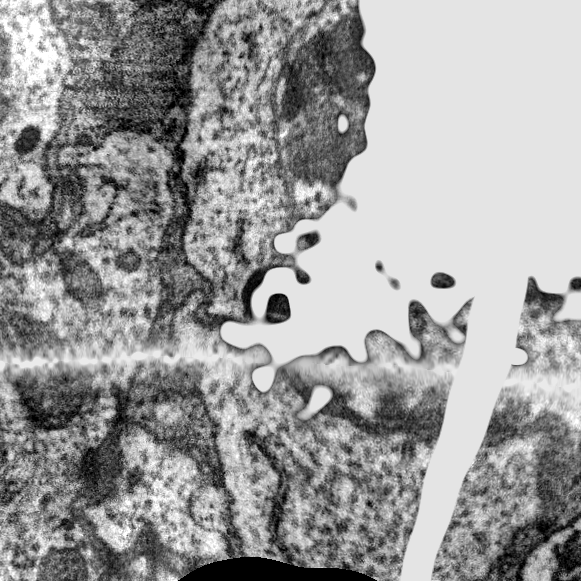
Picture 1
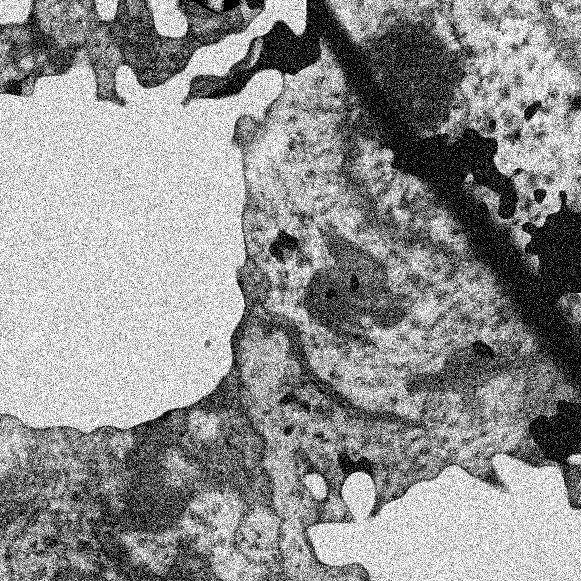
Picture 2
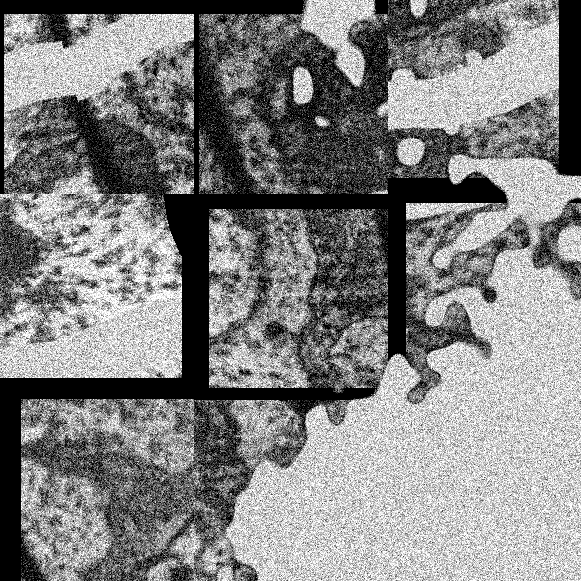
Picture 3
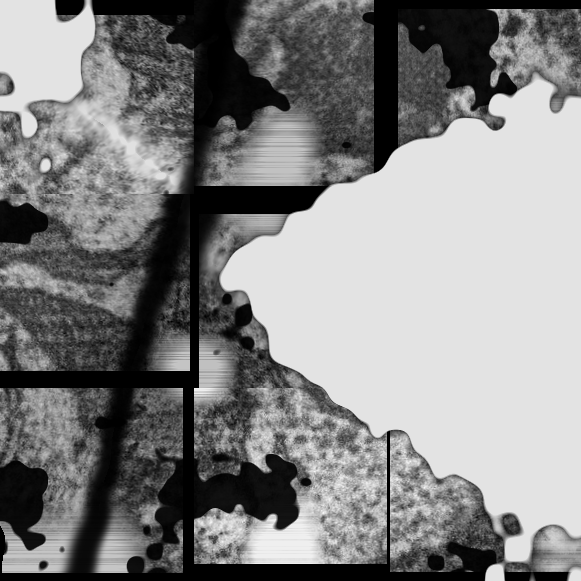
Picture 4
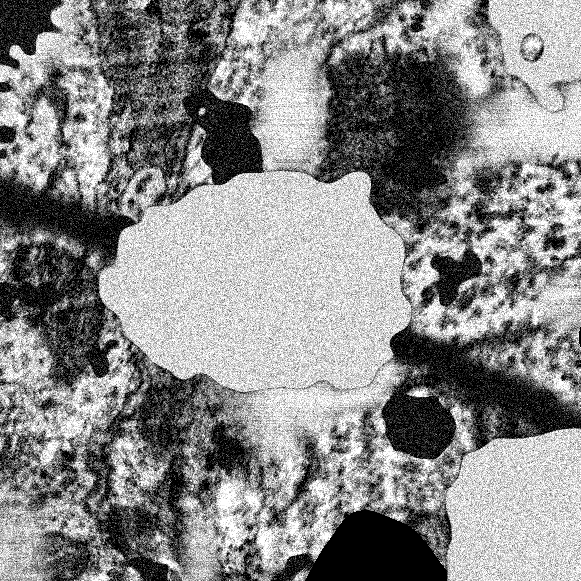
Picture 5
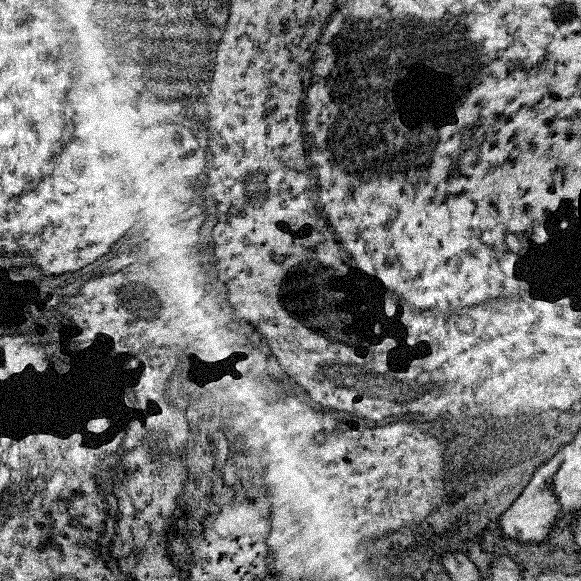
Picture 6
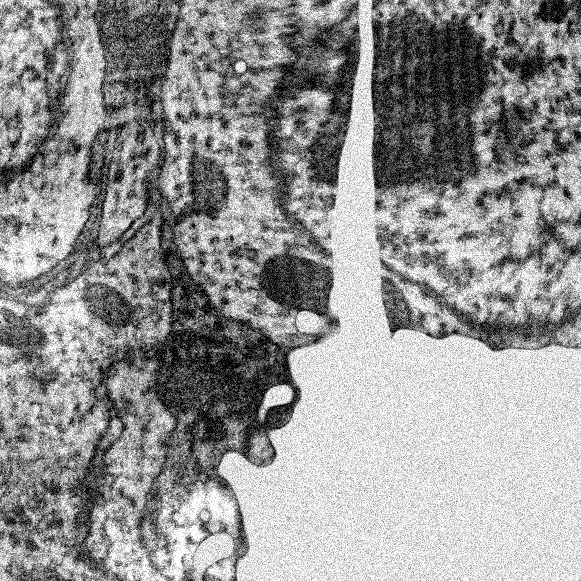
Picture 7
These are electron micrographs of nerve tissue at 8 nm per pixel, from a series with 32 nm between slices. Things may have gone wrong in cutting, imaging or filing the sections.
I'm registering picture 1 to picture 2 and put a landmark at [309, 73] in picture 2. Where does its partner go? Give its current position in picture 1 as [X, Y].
[247, 118]

